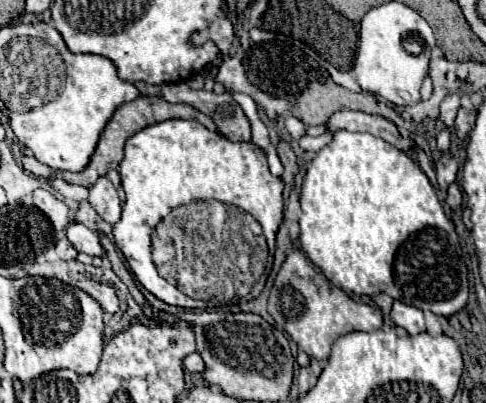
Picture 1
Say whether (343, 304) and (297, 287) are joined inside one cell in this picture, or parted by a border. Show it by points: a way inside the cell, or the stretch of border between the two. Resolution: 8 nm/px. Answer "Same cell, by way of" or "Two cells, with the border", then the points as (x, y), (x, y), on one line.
Same cell, by way of (322, 302), (316, 297)

